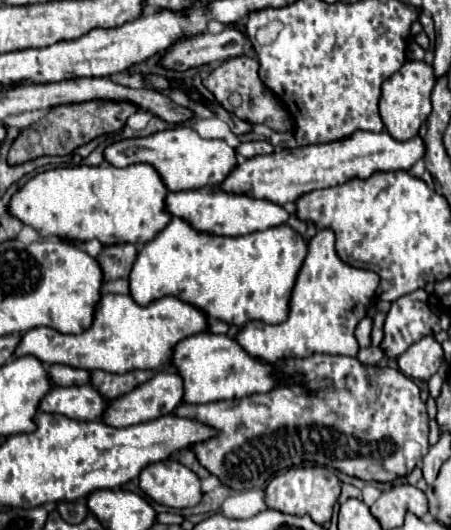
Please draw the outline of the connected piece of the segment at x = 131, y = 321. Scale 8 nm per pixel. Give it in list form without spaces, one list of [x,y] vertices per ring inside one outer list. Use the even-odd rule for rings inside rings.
[[[106,293],[106,295],[102,295],[102,299],[96,307],[94,323],[90,329],[86,329],[80,335],[64,335],[52,327],[30,329],[22,335],[22,341],[16,347],[16,355],[18,357],[20,355],[34,355],[36,359],[40,359],[42,363],[48,363],[48,365],[64,363],[64,365],[82,367],[88,371],[94,371],[94,369],[102,369],[108,373],[124,373],[124,371],[136,371],[136,369],[162,371],[162,369],[172,365],[172,347],[176,347],[176,343],[180,343],[180,339],[186,339],[188,335],[202,333],[206,329],[208,329],[208,315],[204,315],[204,311],[200,311],[198,307],[184,303],[182,299],[162,297],[154,303],[150,303],[148,307],[140,307],[130,295]]]

